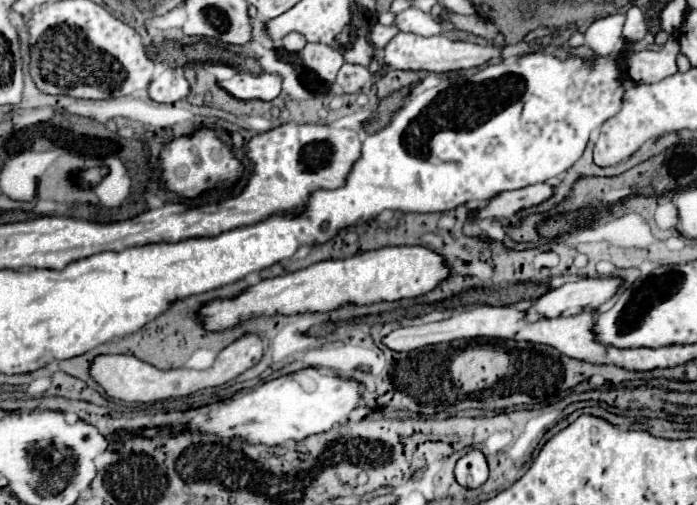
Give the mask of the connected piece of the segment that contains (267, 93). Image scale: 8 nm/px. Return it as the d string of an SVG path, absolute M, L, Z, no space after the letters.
M238 73L228 81L220 81L220 85L230 91L238 99L262 99L272 101L282 93L282 75L278 73Z

